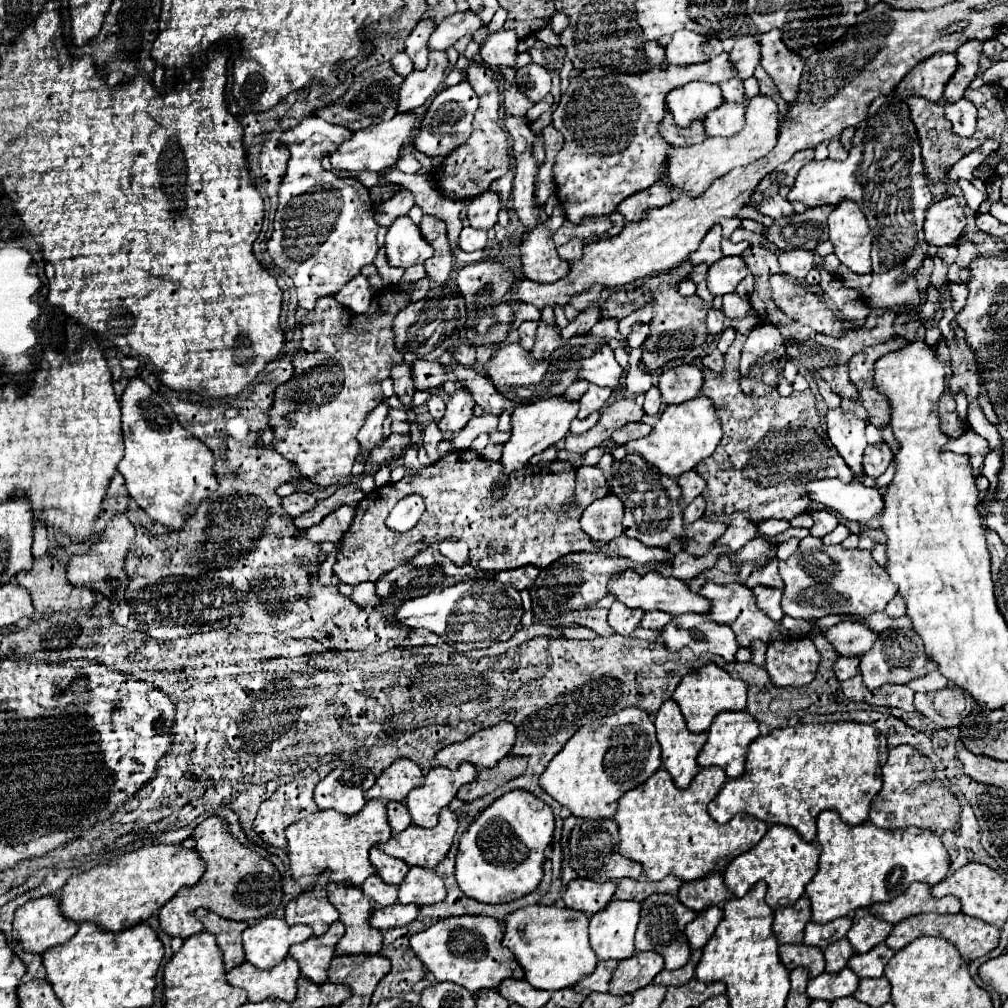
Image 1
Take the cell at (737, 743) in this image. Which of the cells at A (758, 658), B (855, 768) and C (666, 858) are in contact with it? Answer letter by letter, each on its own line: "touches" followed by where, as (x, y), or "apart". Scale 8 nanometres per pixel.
A: apart
B: touches (745, 759)
C: touches (717, 766)

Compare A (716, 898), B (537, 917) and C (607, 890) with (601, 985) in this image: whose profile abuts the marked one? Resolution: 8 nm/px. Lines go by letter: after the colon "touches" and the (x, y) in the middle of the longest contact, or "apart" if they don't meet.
A: apart
B: touches (587, 975)
C: apart

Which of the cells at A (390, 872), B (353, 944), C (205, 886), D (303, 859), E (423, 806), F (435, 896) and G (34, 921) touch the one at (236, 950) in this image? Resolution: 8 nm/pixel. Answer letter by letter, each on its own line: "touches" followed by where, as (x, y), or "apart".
A: apart
B: apart
C: touches (229, 918)
D: apart
E: apart
F: apart
G: apart

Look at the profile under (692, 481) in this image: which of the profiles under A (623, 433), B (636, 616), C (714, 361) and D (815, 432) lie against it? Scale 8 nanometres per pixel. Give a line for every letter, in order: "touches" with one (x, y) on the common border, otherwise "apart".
A: apart
B: apart
C: apart
D: touches (701, 478)

